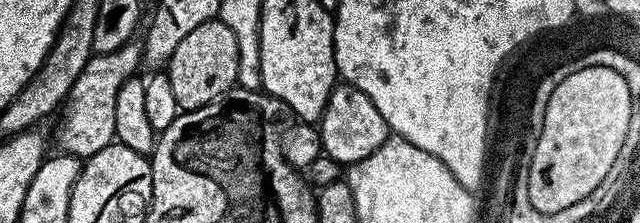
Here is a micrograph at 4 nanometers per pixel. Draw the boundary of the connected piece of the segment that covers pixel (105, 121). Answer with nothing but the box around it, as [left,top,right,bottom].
[56,39,143,159]

